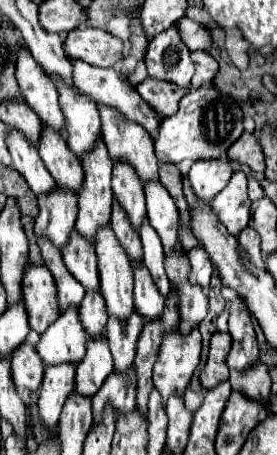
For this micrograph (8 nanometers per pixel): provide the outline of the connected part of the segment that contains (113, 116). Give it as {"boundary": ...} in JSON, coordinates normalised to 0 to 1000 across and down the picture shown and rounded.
{"boundary":[[[354,229],[368,259],[368,299],[404,352],[455,352],[527,400],[570,391],[570,352],[556,338],[556,303],[498,268],[455,264],[419,237]]]}

